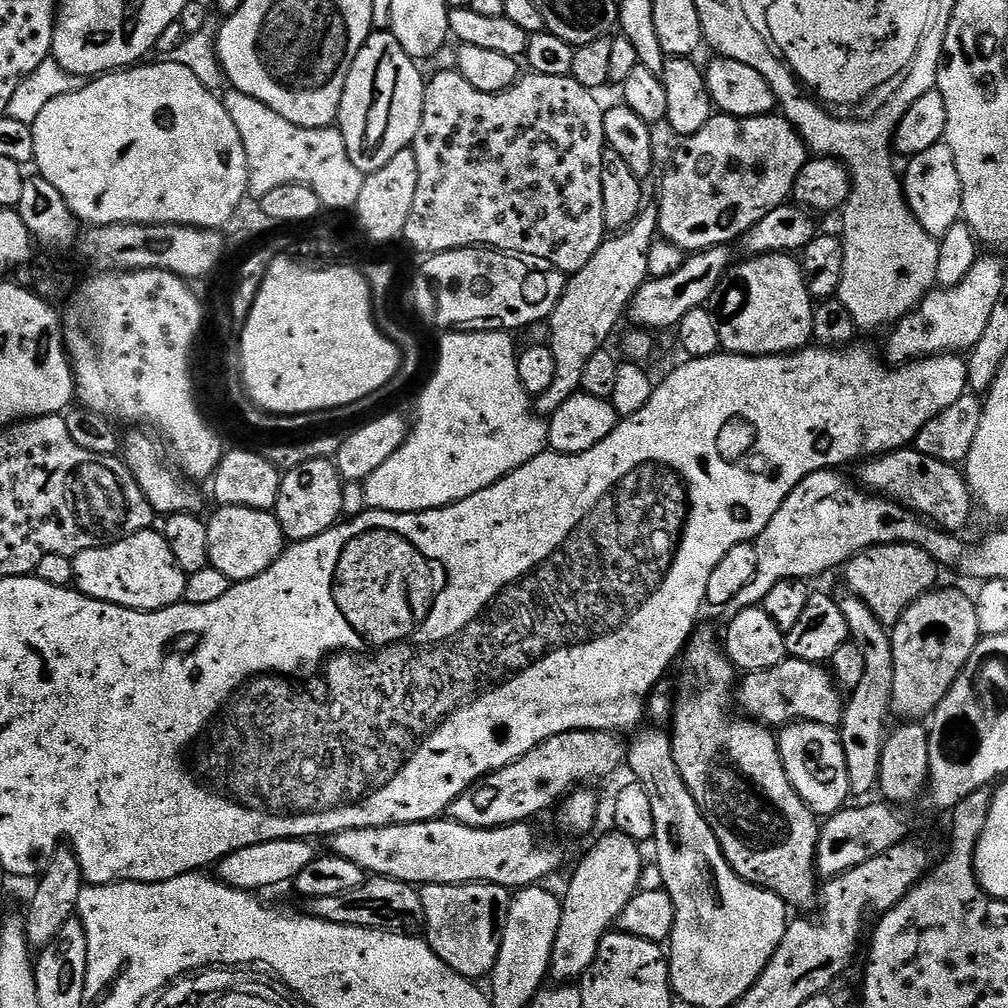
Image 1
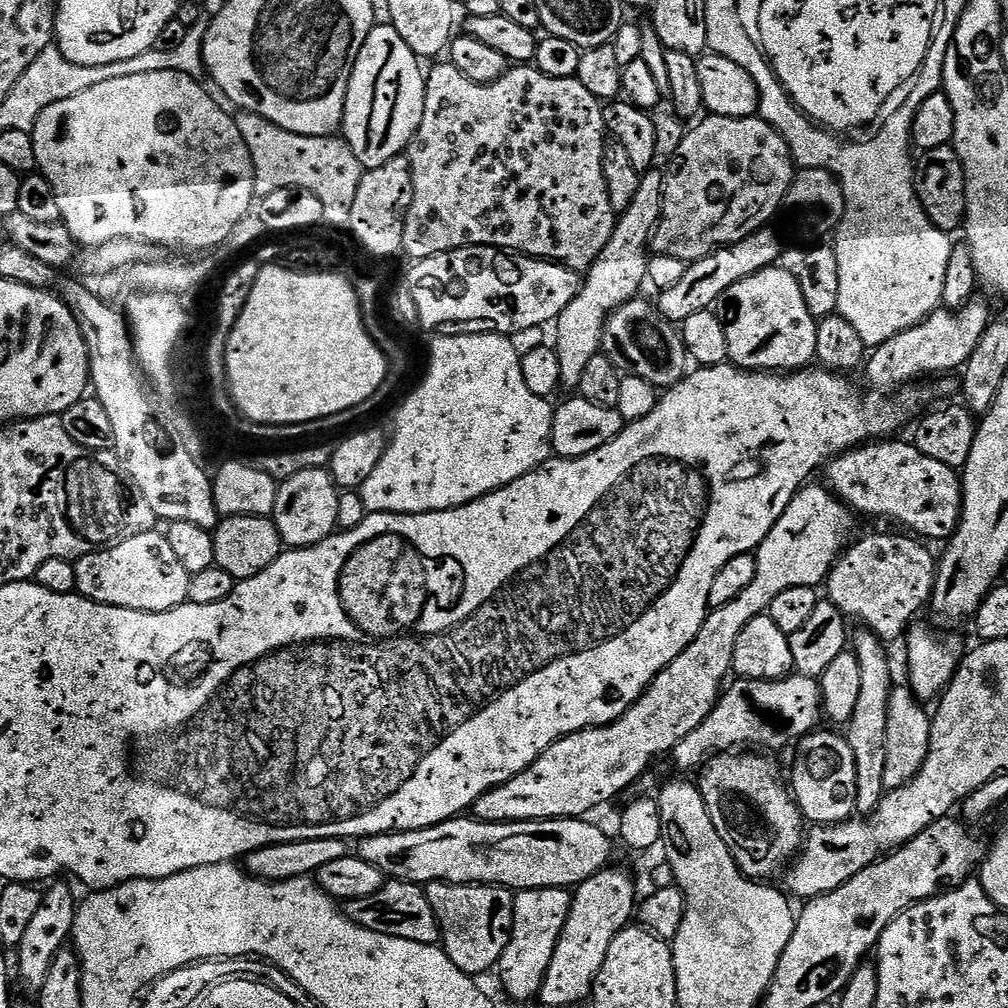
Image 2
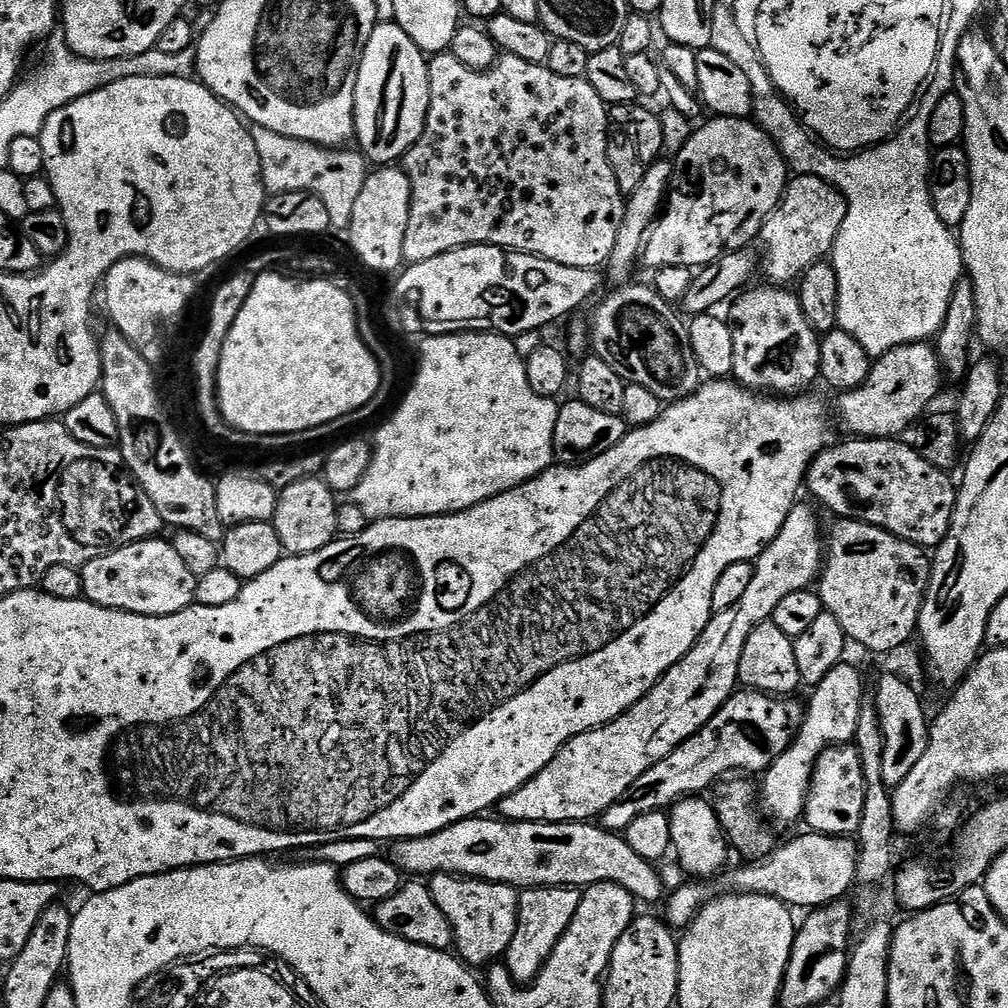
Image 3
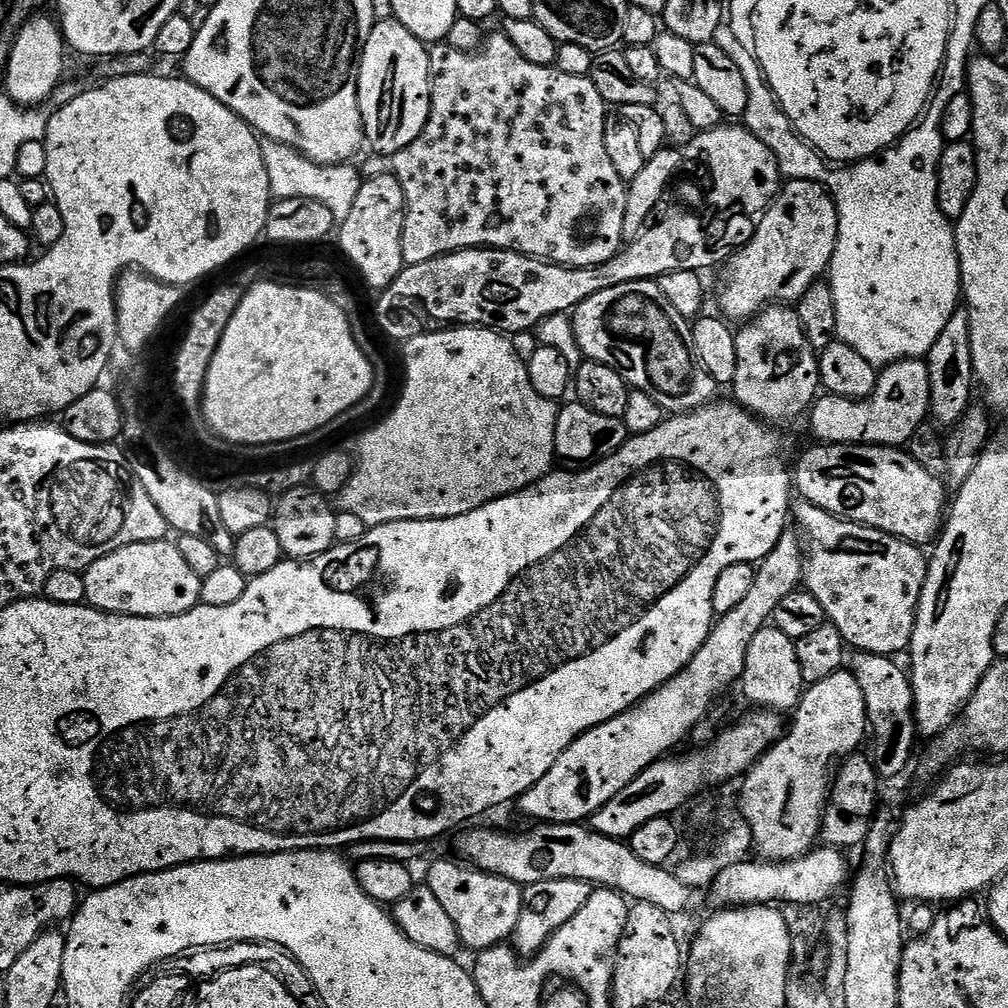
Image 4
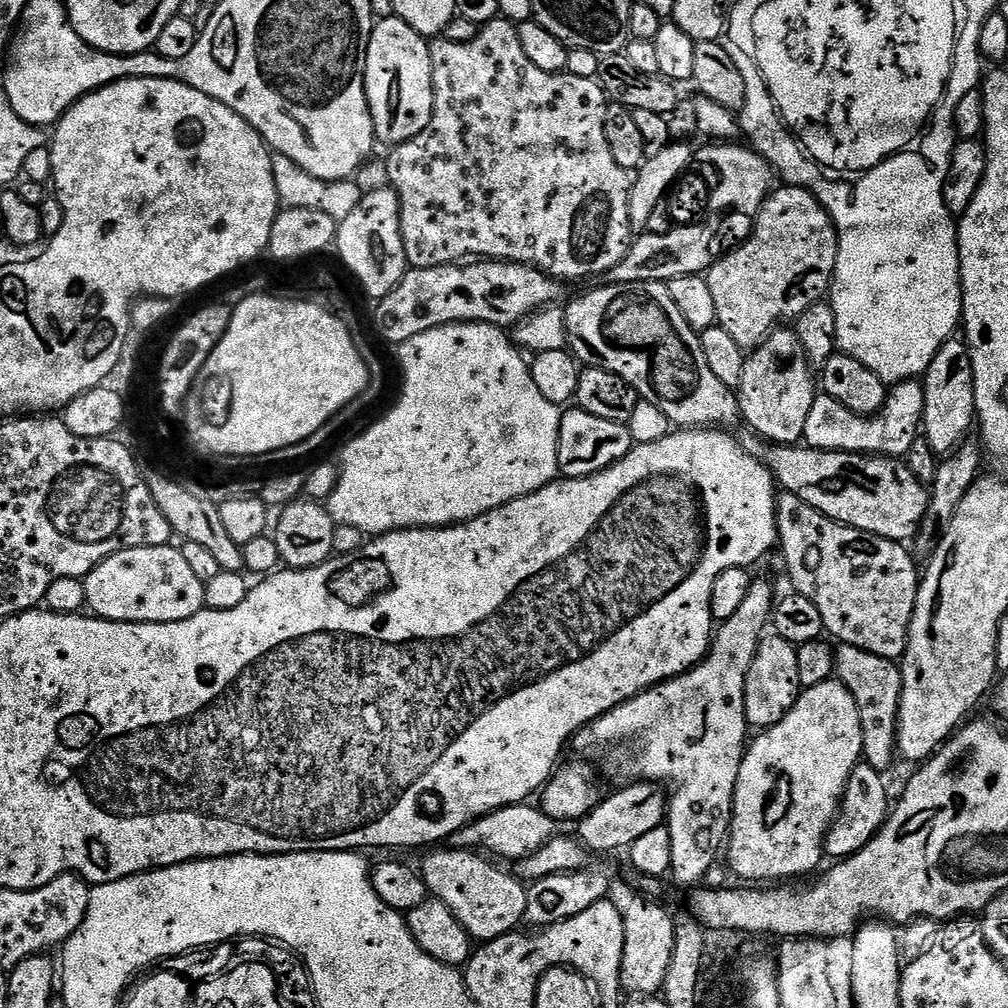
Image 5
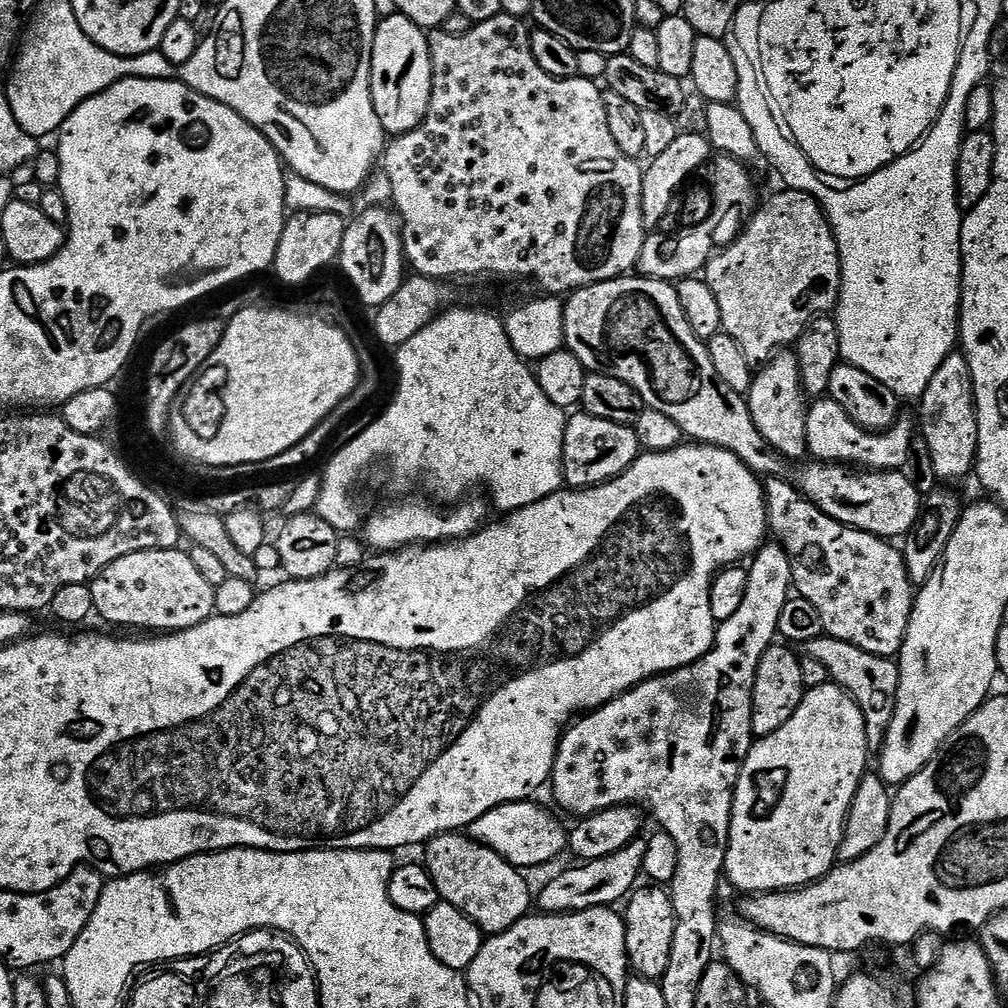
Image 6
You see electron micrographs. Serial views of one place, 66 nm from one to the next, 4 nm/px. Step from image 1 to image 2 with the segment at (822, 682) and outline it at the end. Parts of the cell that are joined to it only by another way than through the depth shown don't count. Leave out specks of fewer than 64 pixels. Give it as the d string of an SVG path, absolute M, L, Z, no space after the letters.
M793 674L783 676L781 680L736 678L723 689L711 714L694 731L686 734L682 742L678 742L670 756L671 759L676 759L677 766L684 771L681 773L692 774L703 768L713 756L725 750L753 748L777 754L776 752L790 747L792 743L793 747L821 727L823 707L824 696L820 692L819 679L811 676Z

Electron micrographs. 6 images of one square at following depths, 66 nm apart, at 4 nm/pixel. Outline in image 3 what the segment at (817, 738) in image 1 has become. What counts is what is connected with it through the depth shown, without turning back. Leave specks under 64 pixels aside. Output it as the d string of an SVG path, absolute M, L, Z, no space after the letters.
M838 744L835 748L826 749L812 771L808 798L804 802L803 823L808 823L811 831L820 832L823 836L851 837L859 833L867 785L860 752L855 746Z

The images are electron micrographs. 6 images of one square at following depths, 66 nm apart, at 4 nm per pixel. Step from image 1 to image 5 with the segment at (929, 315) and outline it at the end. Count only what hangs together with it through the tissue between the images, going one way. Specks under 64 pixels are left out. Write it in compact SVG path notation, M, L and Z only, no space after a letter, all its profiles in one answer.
M919 379L901 380L888 388L884 405L871 416L856 416L842 402L817 395L806 418L803 443L827 452L861 452L863 456L907 457L910 446L921 435L924 418L924 386Z

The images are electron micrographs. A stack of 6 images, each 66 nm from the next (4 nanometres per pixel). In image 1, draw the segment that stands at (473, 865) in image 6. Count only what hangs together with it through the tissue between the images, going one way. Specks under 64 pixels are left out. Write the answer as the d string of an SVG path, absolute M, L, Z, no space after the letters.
M425 884L420 897L426 909L424 932L434 954L466 979L483 981L498 962L513 893L497 884Z

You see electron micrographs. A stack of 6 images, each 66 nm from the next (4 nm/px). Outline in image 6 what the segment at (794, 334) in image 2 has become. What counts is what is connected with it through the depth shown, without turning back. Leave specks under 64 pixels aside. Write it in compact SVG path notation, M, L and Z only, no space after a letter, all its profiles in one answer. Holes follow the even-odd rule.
M781 350L753 375L752 385L746 394L750 418L758 426L758 434L777 456L785 461L803 461L809 455L806 442L808 408L804 387L800 385L800 371L795 351ZM805 403L805 404L804 404ZM803 456L805 456L803 458Z

